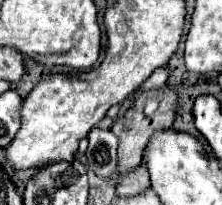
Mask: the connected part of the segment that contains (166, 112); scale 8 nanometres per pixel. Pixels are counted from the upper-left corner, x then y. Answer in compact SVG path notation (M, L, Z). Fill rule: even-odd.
M162 85L160 89L150 89L150 91L140 93L138 99L130 105L130 109L114 121L112 131L120 141L120 147L118 147L118 173L126 173L126 171L130 171L130 169L134 169L142 163L142 151L148 145L152 133L172 127L172 123L176 119L178 105L180 105L178 93L172 87Z

